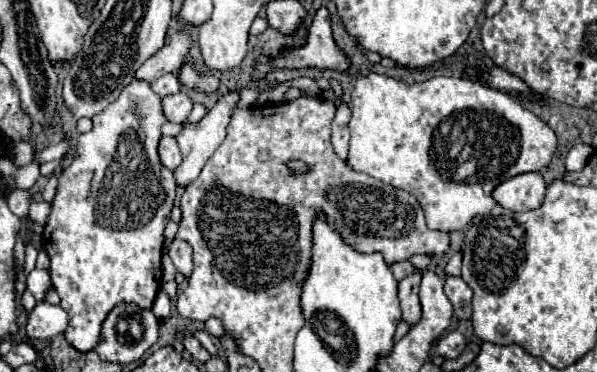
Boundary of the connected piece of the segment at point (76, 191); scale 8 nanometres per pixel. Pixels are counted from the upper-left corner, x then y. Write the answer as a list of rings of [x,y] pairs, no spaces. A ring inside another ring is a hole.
[[[133,80],[113,104],[93,116],[93,130],[79,136],[77,158],[59,176],[57,194],[45,224],[45,250],[51,260],[53,288],[61,296],[61,308],[69,314],[65,338],[79,352],[91,352],[99,344],[101,324],[115,306],[135,302],[139,308],[149,310],[159,292],[163,228],[169,220],[177,188],[173,172],[157,156],[163,122],[159,96],[155,96],[149,84]]]

